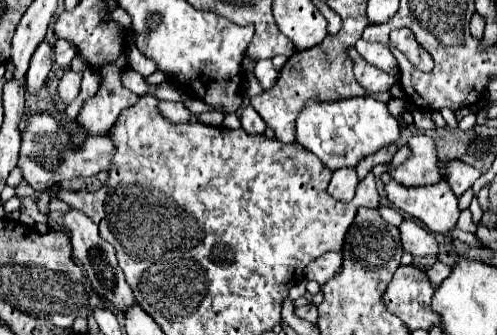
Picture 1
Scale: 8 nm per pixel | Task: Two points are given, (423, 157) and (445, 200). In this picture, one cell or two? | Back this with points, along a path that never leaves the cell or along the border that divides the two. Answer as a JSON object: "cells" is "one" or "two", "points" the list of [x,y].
{"cells":"two","points":[[393,179],[398,184],[401,184],[405,187],[431,186],[432,184],[441,182],[444,179]]}

